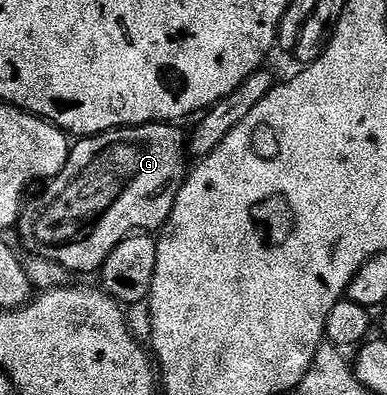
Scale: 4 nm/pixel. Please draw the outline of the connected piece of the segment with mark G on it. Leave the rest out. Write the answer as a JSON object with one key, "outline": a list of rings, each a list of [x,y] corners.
{"outline":[[[176,124],[131,125],[128,129],[112,129],[94,137],[78,140],[69,150],[69,158],[56,177],[44,186],[45,194],[33,217],[29,211],[19,218],[19,241],[35,257],[53,260],[70,274],[96,274],[105,261],[123,243],[123,239],[142,231],[157,231],[175,207],[175,199],[187,176],[187,137]]]}

